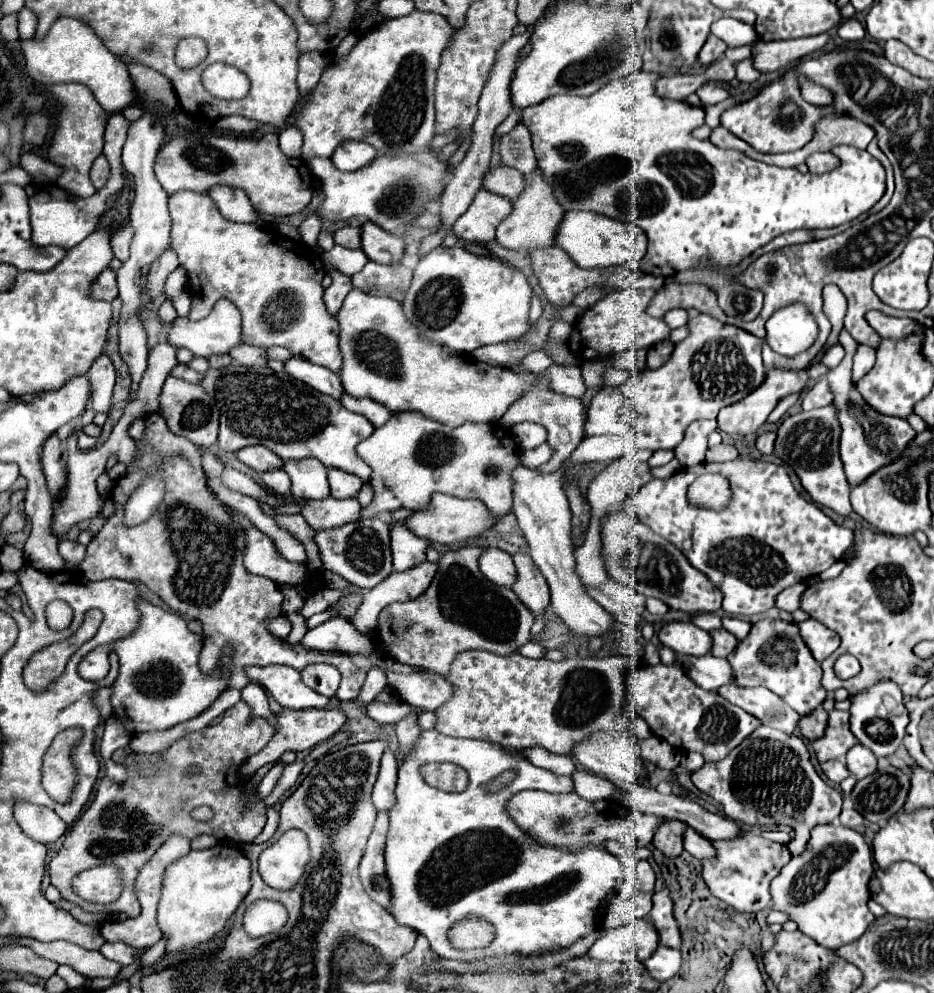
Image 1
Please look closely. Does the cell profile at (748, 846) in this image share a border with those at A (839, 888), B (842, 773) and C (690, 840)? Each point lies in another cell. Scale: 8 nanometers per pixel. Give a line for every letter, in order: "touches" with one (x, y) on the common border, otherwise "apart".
A: touches (775, 877)
B: apart
C: touches (713, 856)

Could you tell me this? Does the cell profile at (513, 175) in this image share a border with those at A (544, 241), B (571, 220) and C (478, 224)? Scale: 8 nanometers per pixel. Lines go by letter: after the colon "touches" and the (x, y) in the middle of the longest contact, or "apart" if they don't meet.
A: touches (522, 191)
B: apart
C: touches (497, 194)

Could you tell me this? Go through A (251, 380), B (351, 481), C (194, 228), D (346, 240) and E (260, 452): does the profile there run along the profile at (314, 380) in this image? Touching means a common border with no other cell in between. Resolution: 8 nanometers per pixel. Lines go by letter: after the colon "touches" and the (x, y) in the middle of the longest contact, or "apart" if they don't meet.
A: touches (310, 386)
B: apart
C: touches (316, 363)
D: apart
E: apart

